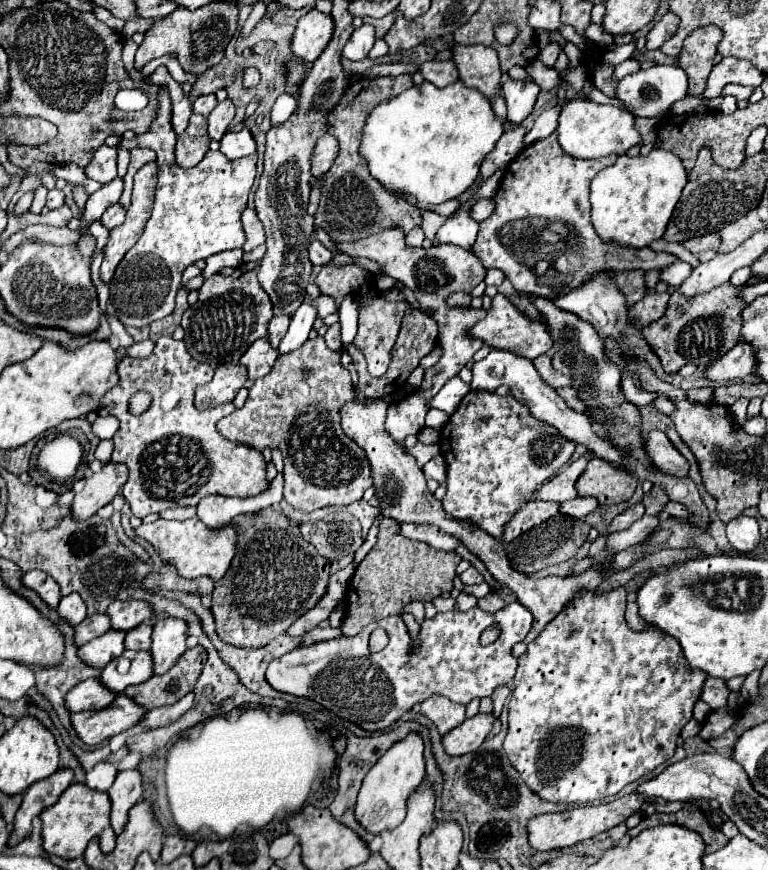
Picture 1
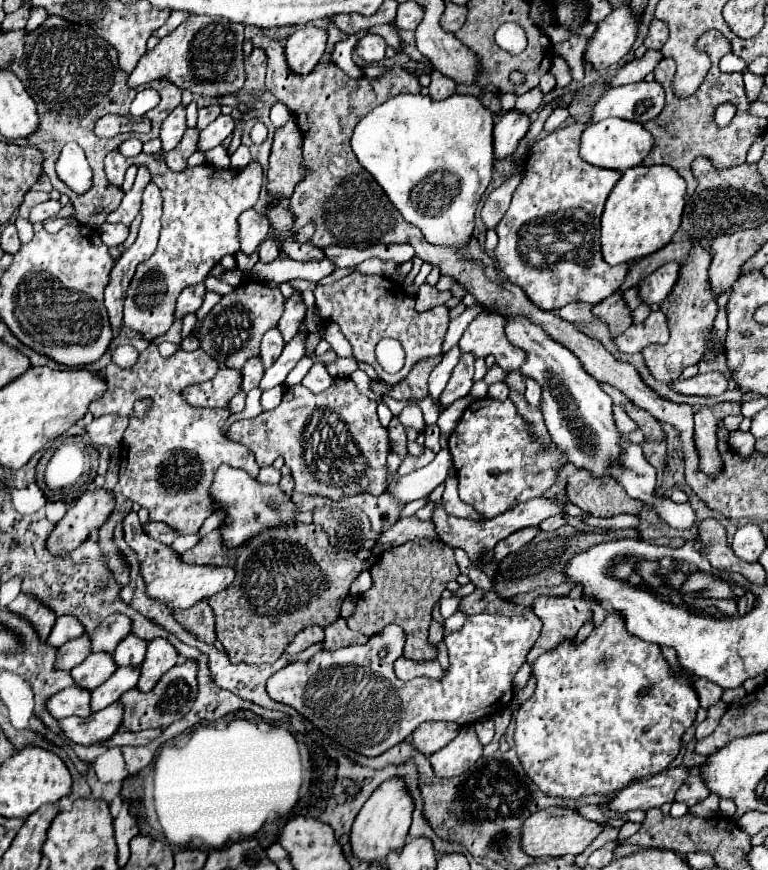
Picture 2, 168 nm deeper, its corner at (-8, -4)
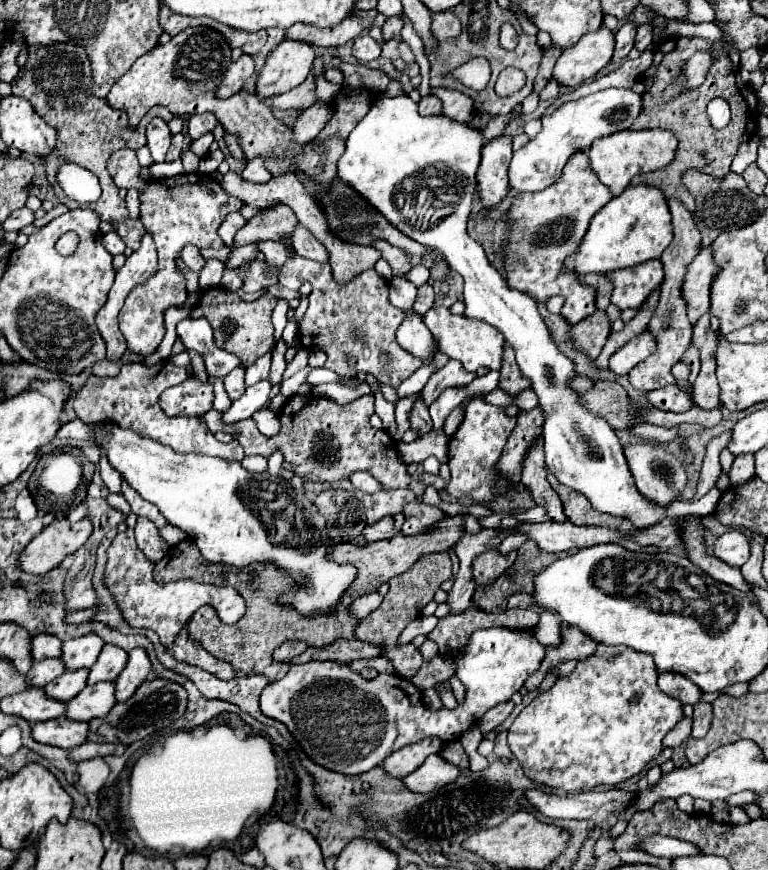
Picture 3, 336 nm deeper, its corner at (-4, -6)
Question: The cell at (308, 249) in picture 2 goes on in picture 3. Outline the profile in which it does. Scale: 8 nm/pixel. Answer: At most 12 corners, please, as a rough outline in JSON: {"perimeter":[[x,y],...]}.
{"perimeter":[[258,241],[266,263],[282,267],[294,251],[276,241]]}

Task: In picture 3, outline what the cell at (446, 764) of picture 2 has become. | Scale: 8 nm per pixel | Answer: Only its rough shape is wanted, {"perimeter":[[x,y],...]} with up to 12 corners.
{"perimeter":[[440,753],[406,775],[410,791],[430,793],[452,783],[460,769]]}

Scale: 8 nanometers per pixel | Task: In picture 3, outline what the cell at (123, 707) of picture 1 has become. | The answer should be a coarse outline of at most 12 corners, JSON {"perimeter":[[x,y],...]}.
{"perimeter":[[68,717],[36,723],[40,743],[74,749],[86,741],[90,725]]}

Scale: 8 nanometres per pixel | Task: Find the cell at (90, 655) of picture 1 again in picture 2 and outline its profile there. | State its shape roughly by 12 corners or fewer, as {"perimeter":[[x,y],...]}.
{"perimeter":[[90,653],[70,671],[78,687],[92,691],[116,665],[110,653]]}

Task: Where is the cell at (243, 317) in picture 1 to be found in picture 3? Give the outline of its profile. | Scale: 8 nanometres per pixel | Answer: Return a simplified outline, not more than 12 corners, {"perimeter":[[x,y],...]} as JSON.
{"perimeter":[[212,287],[206,315],[214,343],[250,367],[274,345],[276,297],[244,301]]}

